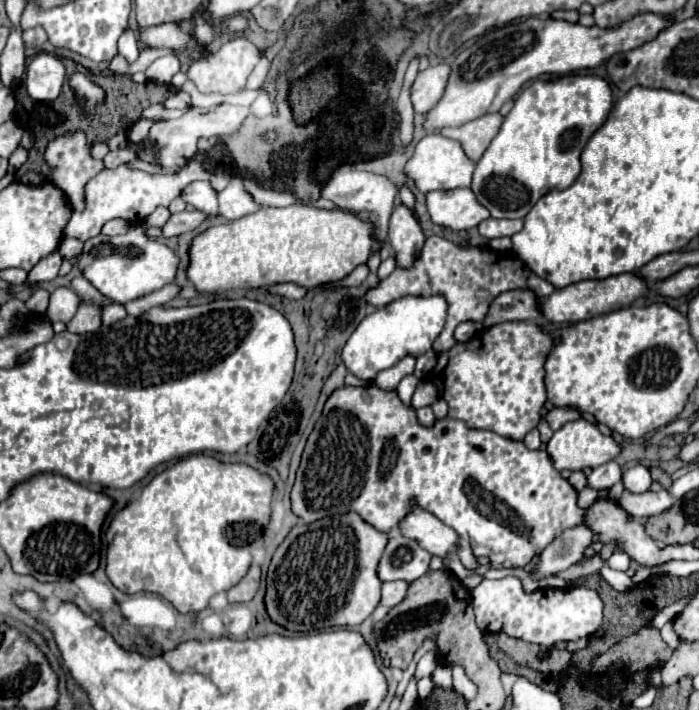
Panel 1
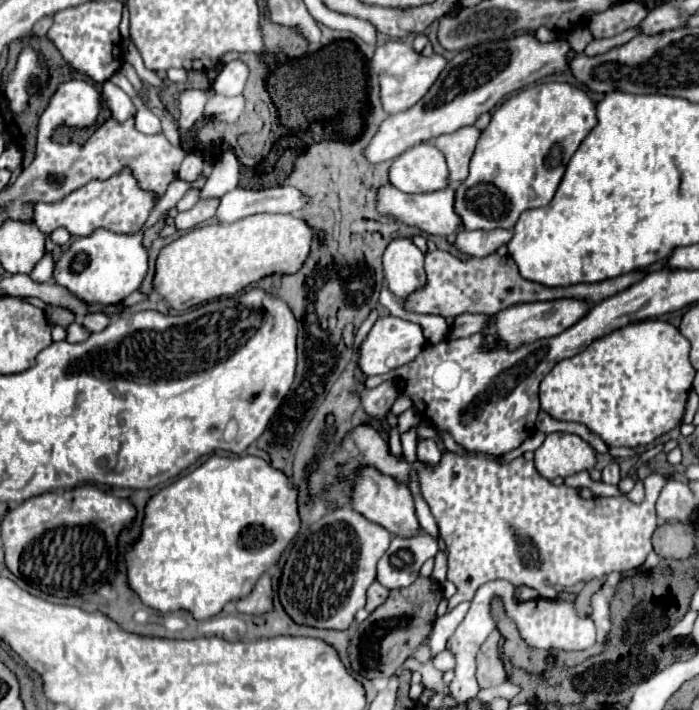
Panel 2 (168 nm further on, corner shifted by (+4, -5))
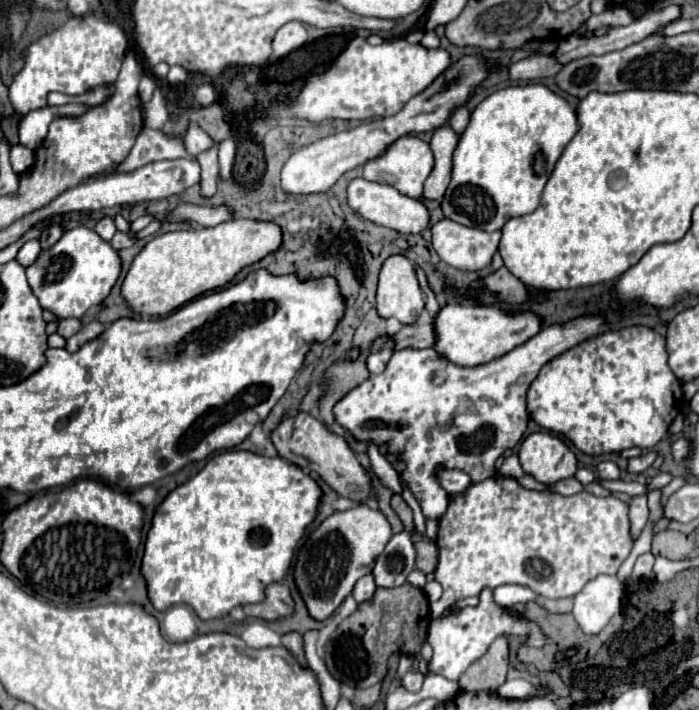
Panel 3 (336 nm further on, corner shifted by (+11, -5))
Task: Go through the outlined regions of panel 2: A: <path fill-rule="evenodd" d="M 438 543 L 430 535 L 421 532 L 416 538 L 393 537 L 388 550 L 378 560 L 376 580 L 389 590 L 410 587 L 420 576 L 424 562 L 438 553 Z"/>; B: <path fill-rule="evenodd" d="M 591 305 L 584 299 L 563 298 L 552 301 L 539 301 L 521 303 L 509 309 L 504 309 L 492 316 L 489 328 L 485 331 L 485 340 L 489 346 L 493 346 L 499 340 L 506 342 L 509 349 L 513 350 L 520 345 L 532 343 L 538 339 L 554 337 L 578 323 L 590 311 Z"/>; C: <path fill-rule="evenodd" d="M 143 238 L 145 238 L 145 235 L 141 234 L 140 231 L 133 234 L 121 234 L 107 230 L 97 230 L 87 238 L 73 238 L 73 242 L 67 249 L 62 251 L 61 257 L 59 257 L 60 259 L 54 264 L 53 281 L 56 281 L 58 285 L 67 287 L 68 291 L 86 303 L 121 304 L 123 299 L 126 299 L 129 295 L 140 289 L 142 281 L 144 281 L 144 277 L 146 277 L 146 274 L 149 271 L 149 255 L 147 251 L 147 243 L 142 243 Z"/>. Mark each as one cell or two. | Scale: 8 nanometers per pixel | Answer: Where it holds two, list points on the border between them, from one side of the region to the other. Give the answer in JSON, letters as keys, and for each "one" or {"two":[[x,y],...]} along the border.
{"A":"one","B":"one","C":"one"}

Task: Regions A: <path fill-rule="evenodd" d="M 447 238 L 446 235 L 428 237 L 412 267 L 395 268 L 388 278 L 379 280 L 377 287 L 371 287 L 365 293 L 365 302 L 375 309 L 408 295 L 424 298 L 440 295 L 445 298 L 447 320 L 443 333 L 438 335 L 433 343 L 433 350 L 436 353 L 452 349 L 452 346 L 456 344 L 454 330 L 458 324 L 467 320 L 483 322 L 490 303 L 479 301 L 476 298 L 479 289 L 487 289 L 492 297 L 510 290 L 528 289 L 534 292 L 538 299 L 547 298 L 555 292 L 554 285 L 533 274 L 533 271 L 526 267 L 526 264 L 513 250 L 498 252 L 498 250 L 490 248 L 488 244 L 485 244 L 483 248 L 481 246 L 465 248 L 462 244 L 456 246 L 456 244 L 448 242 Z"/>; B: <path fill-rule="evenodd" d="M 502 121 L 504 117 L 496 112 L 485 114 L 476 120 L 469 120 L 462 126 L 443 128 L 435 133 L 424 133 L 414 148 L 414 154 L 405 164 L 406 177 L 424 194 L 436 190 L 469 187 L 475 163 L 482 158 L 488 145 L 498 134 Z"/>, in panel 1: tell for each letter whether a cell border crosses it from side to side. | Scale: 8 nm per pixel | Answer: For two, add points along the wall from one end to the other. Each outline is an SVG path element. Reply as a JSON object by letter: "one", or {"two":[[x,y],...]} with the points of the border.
{"A":"one","B":{"two":[[437,132],[456,141],[474,163]]}}

